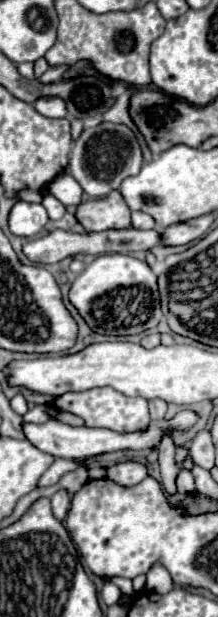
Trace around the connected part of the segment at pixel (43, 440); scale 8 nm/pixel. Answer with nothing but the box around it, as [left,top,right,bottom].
[23,410,199,460]

